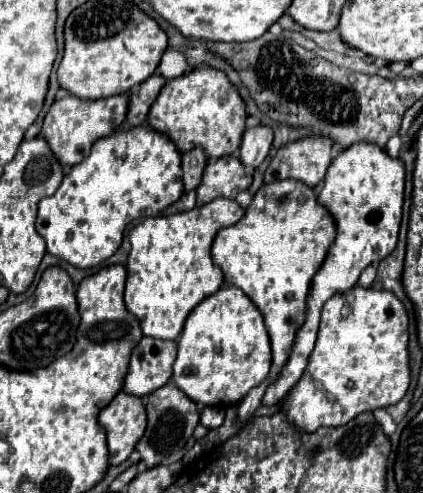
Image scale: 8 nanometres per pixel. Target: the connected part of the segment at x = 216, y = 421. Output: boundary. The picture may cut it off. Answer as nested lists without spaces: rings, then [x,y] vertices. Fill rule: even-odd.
[[[206,406],[206,408],[202,408],[200,424],[204,428],[208,428],[208,430],[220,428],[222,422],[224,422],[224,408],[220,408],[220,406]]]

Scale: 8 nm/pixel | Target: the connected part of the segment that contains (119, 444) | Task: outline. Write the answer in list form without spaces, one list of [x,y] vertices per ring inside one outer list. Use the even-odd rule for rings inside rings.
[[[120,392],[104,410],[100,410],[98,422],[106,432],[110,466],[118,466],[130,456],[134,444],[146,430],[144,404],[140,398]]]

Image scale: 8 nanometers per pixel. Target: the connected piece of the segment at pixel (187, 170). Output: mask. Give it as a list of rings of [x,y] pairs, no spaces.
[[[194,148],[192,152],[182,154],[182,182],[184,182],[184,192],[196,190],[196,186],[200,184],[202,178],[202,170],[206,166],[206,156],[204,152],[200,152],[200,148]]]

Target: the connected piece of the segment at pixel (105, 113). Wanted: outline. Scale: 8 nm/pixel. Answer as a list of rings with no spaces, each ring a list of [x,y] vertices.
[[[116,94],[110,98],[102,98],[102,100],[80,100],[76,96],[64,96],[62,100],[56,100],[50,106],[50,110],[42,122],[40,136],[48,142],[50,150],[58,158],[58,162],[64,168],[70,168],[88,156],[92,144],[98,138],[112,134],[116,130],[116,126],[120,126],[124,122],[126,106],[128,106],[126,94]]]

